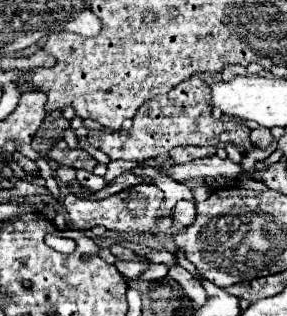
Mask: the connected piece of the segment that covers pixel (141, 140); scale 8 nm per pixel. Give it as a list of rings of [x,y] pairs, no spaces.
[[[197,75],[185,79],[177,87],[173,87],[165,95],[157,95],[141,105],[133,117],[131,129],[119,129],[111,133],[97,133],[89,131],[87,139],[91,147],[103,151],[111,161],[125,159],[147,159],[159,153],[171,151],[177,145],[219,145],[219,143],[233,143],[241,153],[249,151],[249,127],[245,123],[235,123],[229,119],[213,119],[209,107],[205,107],[205,95],[209,95],[209,87]]]

